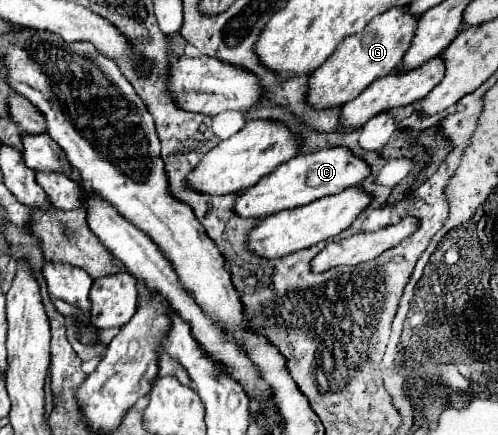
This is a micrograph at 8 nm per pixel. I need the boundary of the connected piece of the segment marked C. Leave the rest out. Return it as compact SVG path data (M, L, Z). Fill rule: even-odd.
M328 148L328 150L304 154L304 156L294 156L294 160L284 162L272 174L264 176L258 184L244 190L236 198L232 210L240 218L262 220L280 210L298 208L298 206L310 204L318 198L338 194L350 186L358 186L362 182L362 178L366 178L368 174L370 174L368 164L364 164L364 160L356 158L348 148Z

